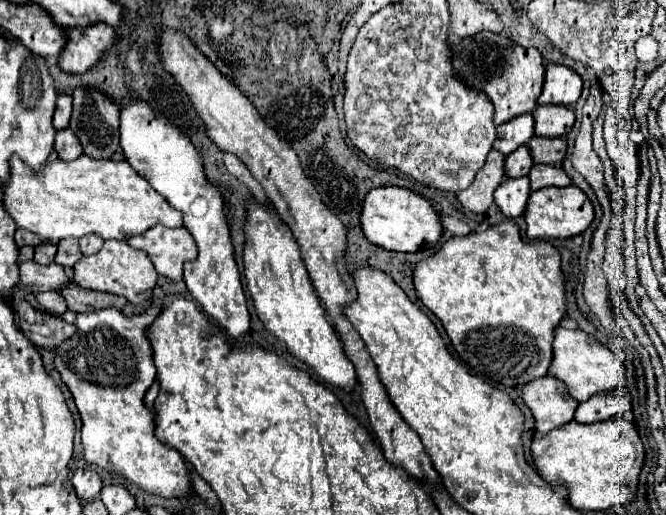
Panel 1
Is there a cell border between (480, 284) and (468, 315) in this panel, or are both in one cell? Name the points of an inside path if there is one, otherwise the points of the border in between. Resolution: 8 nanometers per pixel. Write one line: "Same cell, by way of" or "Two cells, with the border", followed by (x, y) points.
Same cell, by way of (467, 307)

